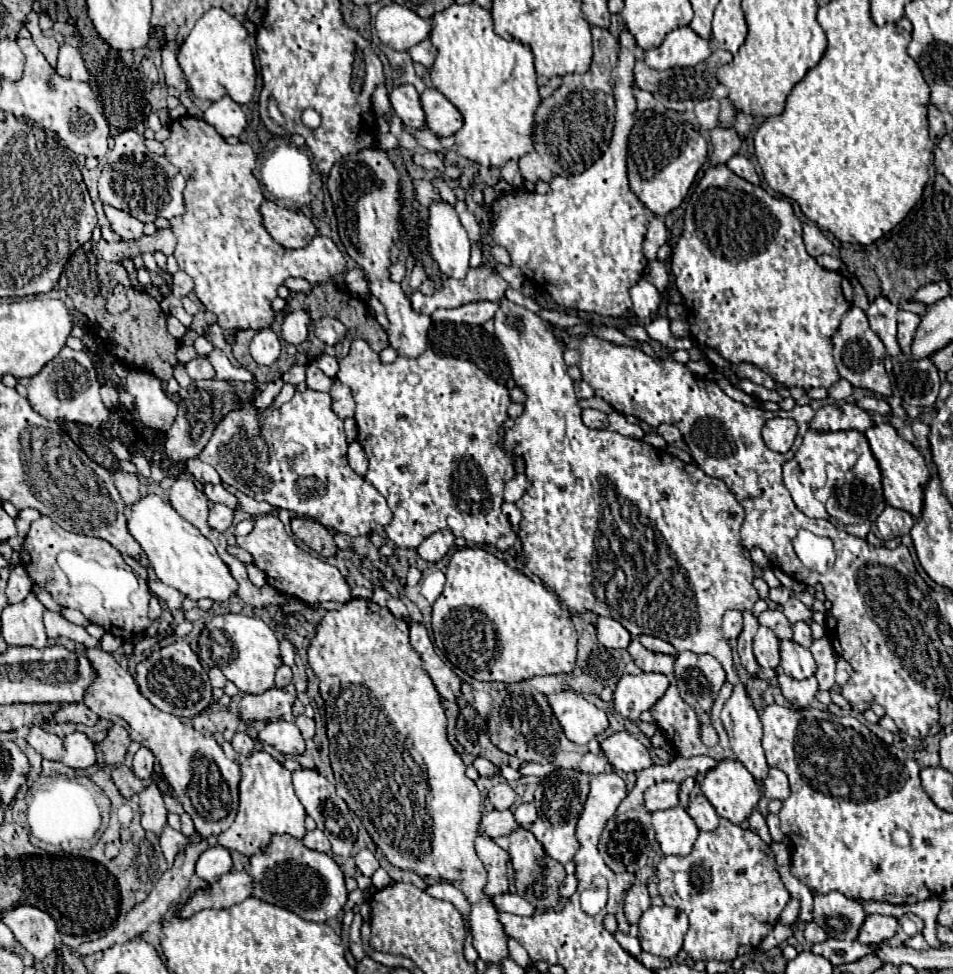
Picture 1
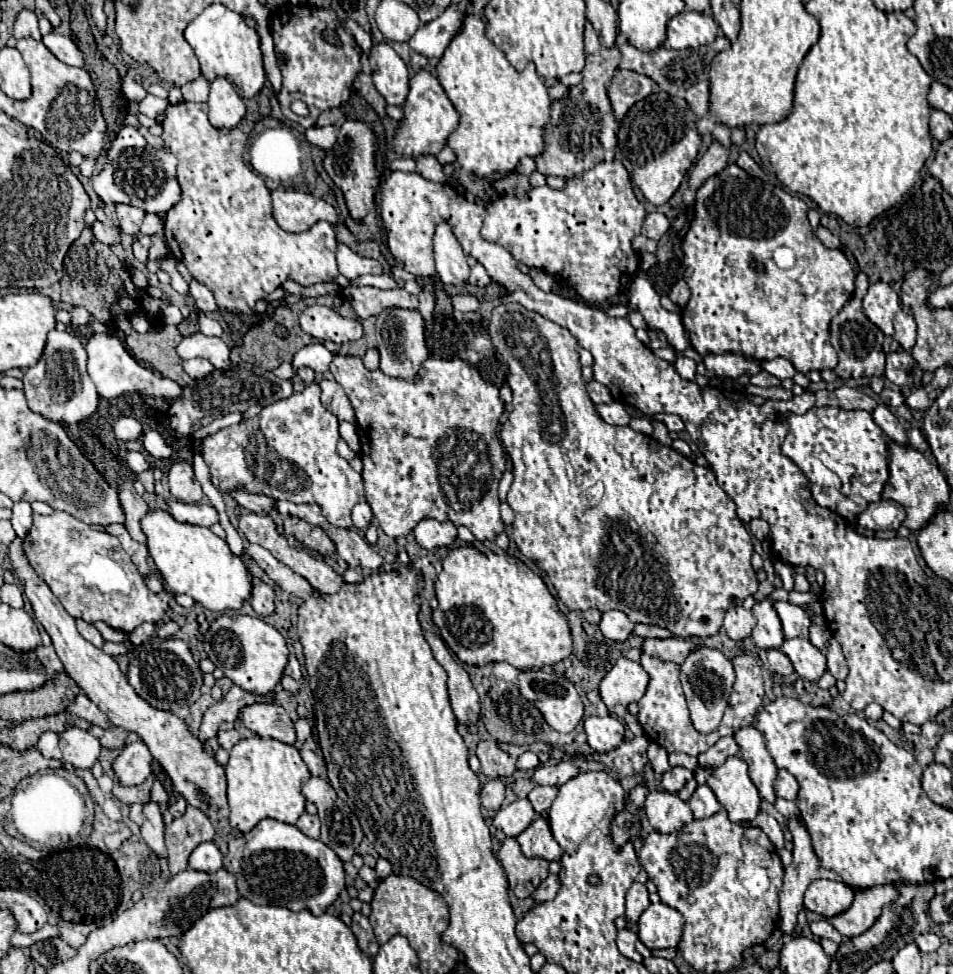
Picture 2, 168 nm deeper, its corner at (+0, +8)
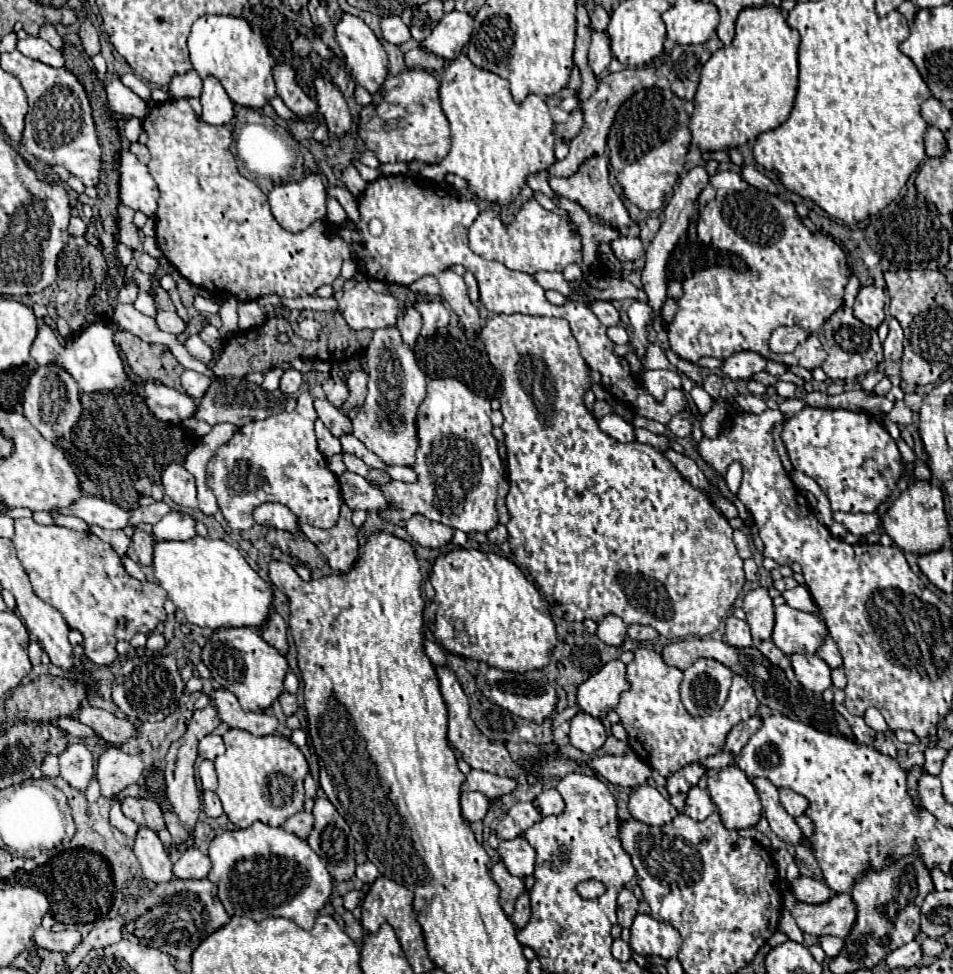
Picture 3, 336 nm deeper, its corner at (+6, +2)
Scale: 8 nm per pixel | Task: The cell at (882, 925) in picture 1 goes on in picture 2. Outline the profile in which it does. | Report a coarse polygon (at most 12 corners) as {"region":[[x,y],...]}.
{"region":[[893,885],[855,893],[847,911],[827,919],[807,911],[809,921],[825,919],[845,939],[875,923],[885,903],[895,901]]}

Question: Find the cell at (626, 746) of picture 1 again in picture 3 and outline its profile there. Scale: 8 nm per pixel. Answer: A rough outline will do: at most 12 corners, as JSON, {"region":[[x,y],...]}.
{"region":[[587,713],[571,719],[569,741],[595,753],[607,739],[603,723]]}

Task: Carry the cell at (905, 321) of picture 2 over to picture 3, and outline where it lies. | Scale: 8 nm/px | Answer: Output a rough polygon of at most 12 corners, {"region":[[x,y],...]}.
{"region":[[895,317],[883,343],[885,361],[903,355],[903,329]]}

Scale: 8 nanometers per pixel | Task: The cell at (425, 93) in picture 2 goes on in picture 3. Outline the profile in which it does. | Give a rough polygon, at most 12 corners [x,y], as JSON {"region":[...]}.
{"region":[[389,75],[359,137],[381,163],[439,163],[451,149],[439,81]]}

